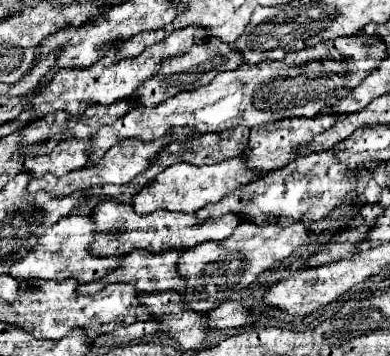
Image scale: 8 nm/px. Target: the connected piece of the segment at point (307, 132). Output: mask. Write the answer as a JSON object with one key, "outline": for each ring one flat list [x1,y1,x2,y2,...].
{"outline":[[324,113,324,115,316,115,312,119,292,117,292,119,280,119,276,123,266,123,266,125,254,127,250,131,250,143,248,143,246,151,244,151,244,155,248,155,250,165,256,171,262,171,262,173,284,167,284,165,288,165,290,161,294,161,298,157,298,151,300,151,302,145,308,145,316,135,330,129,336,123,336,117,338,117,336,113]]}

